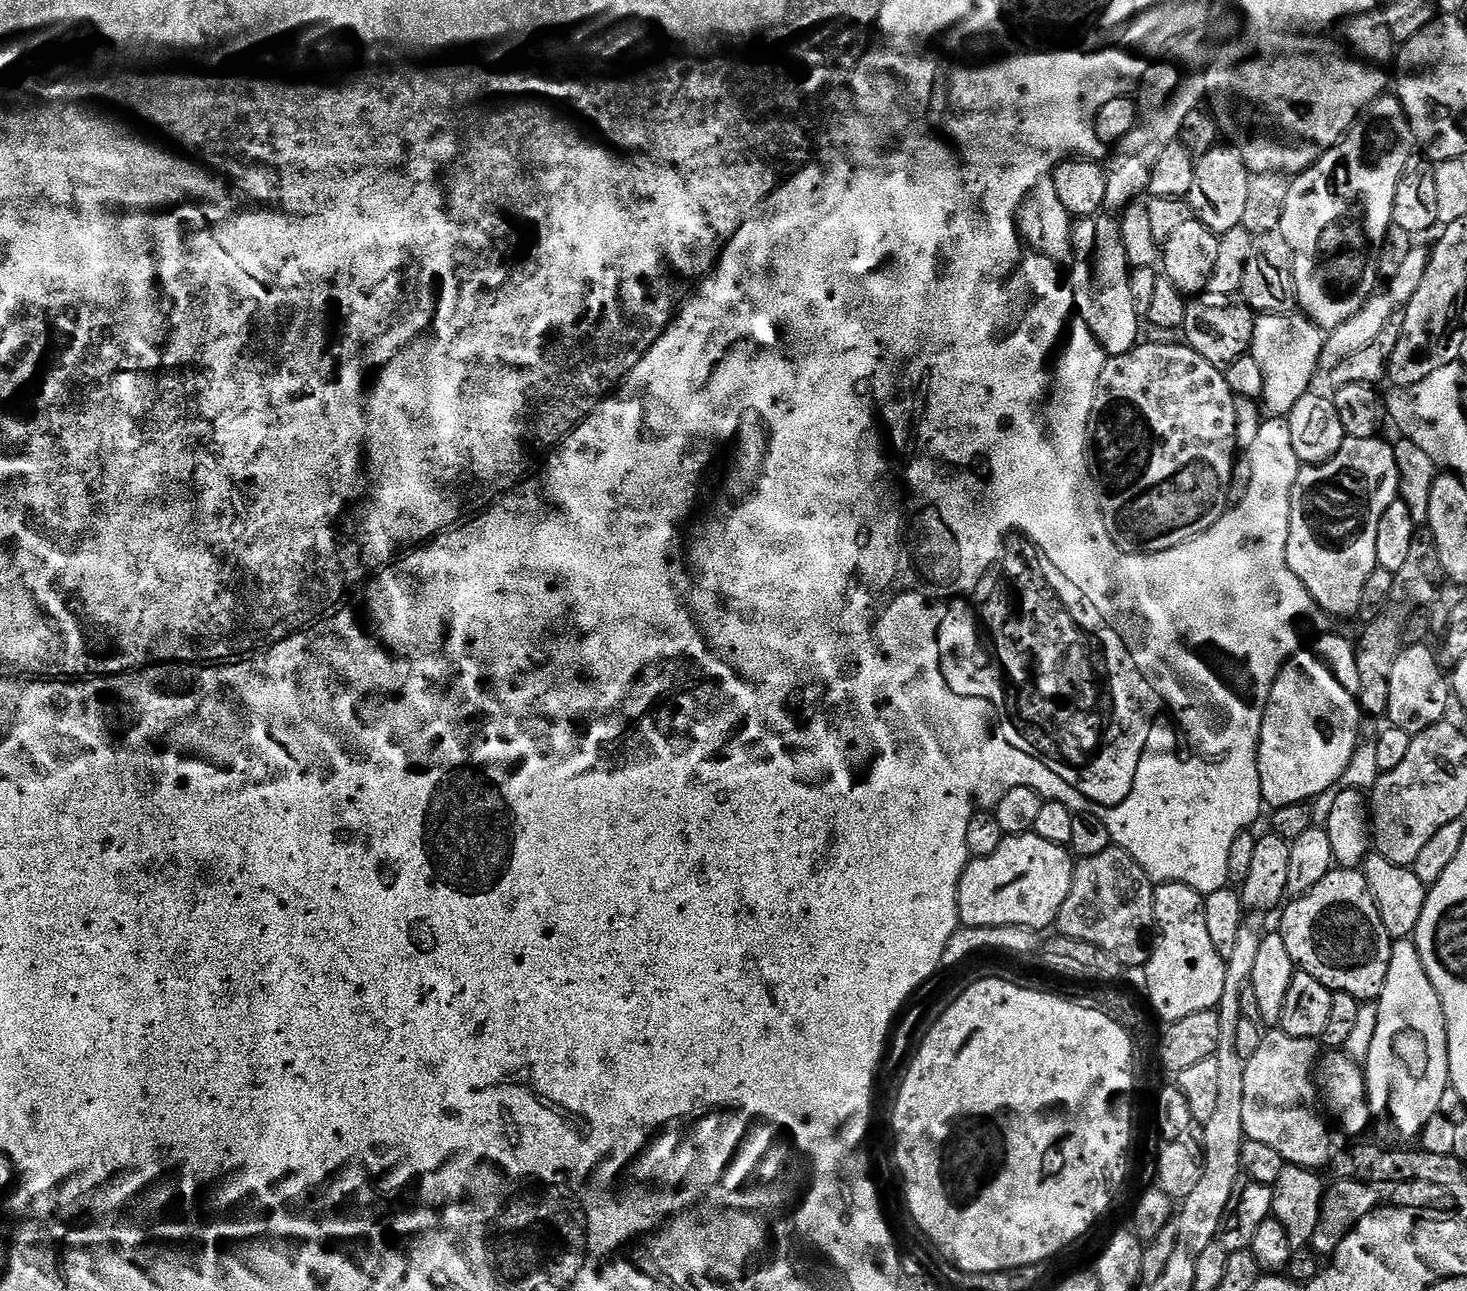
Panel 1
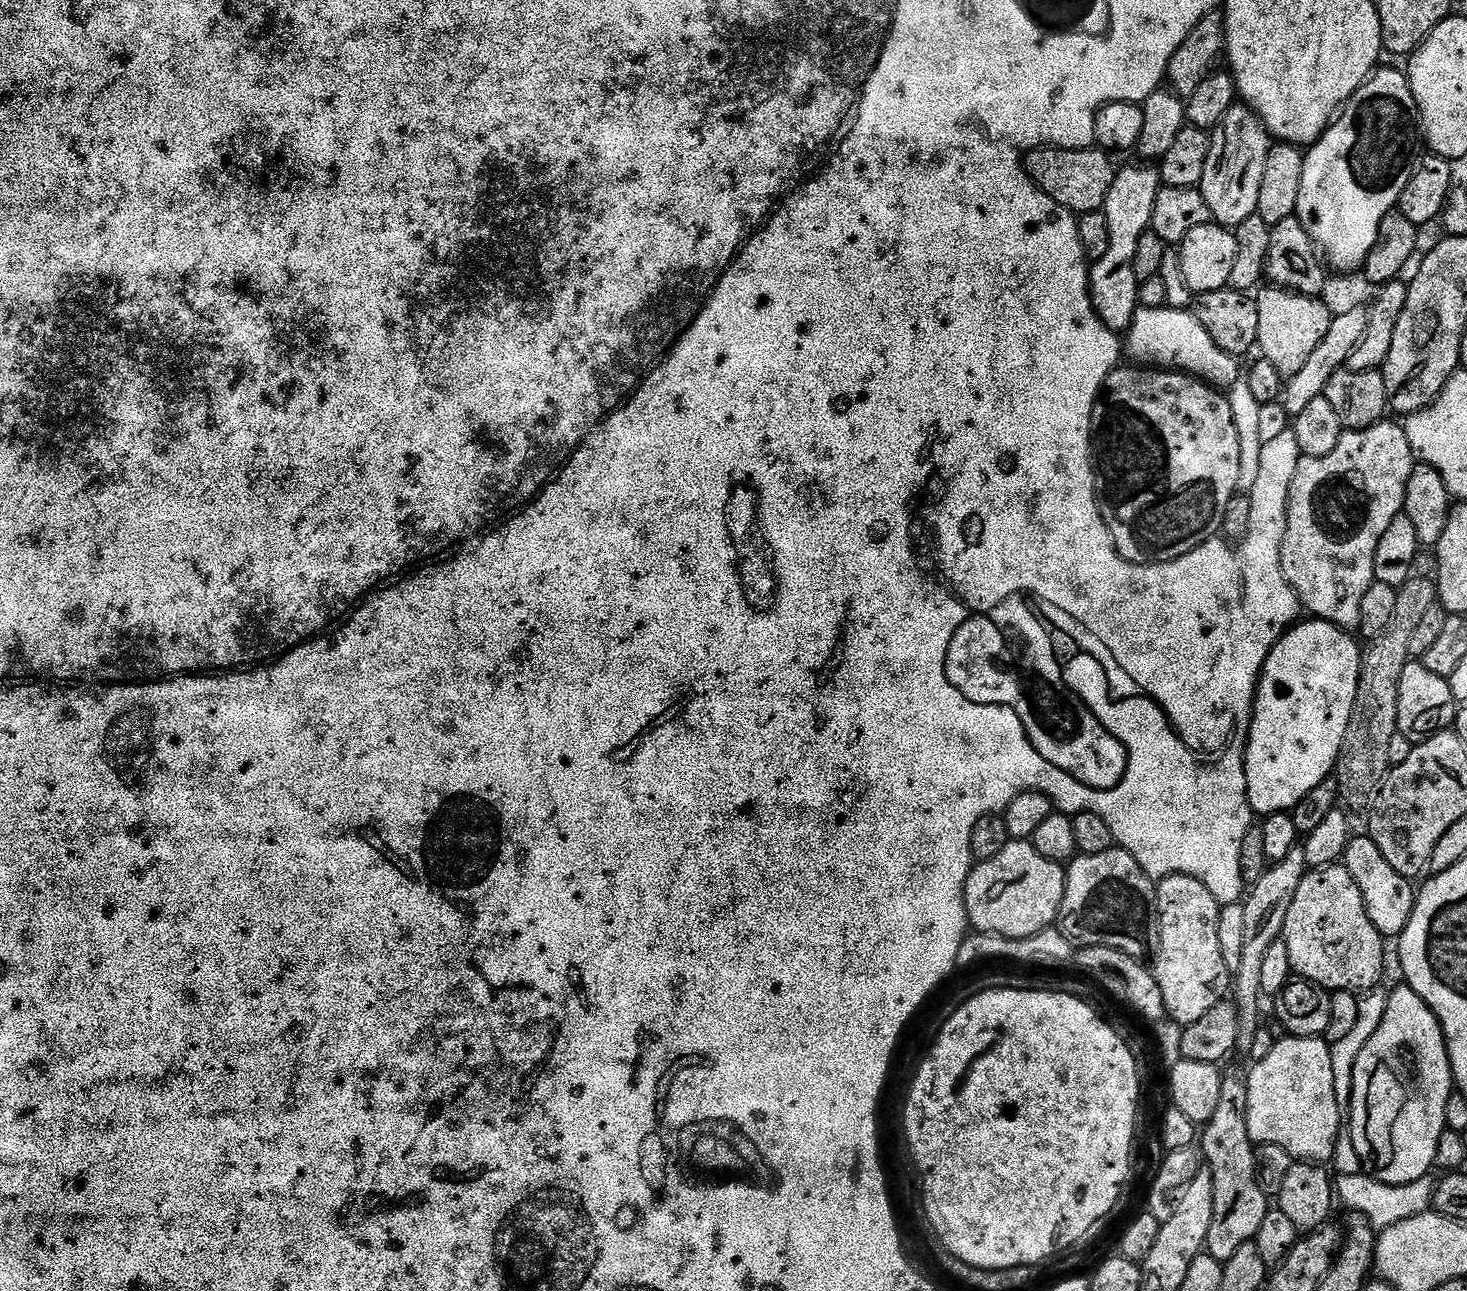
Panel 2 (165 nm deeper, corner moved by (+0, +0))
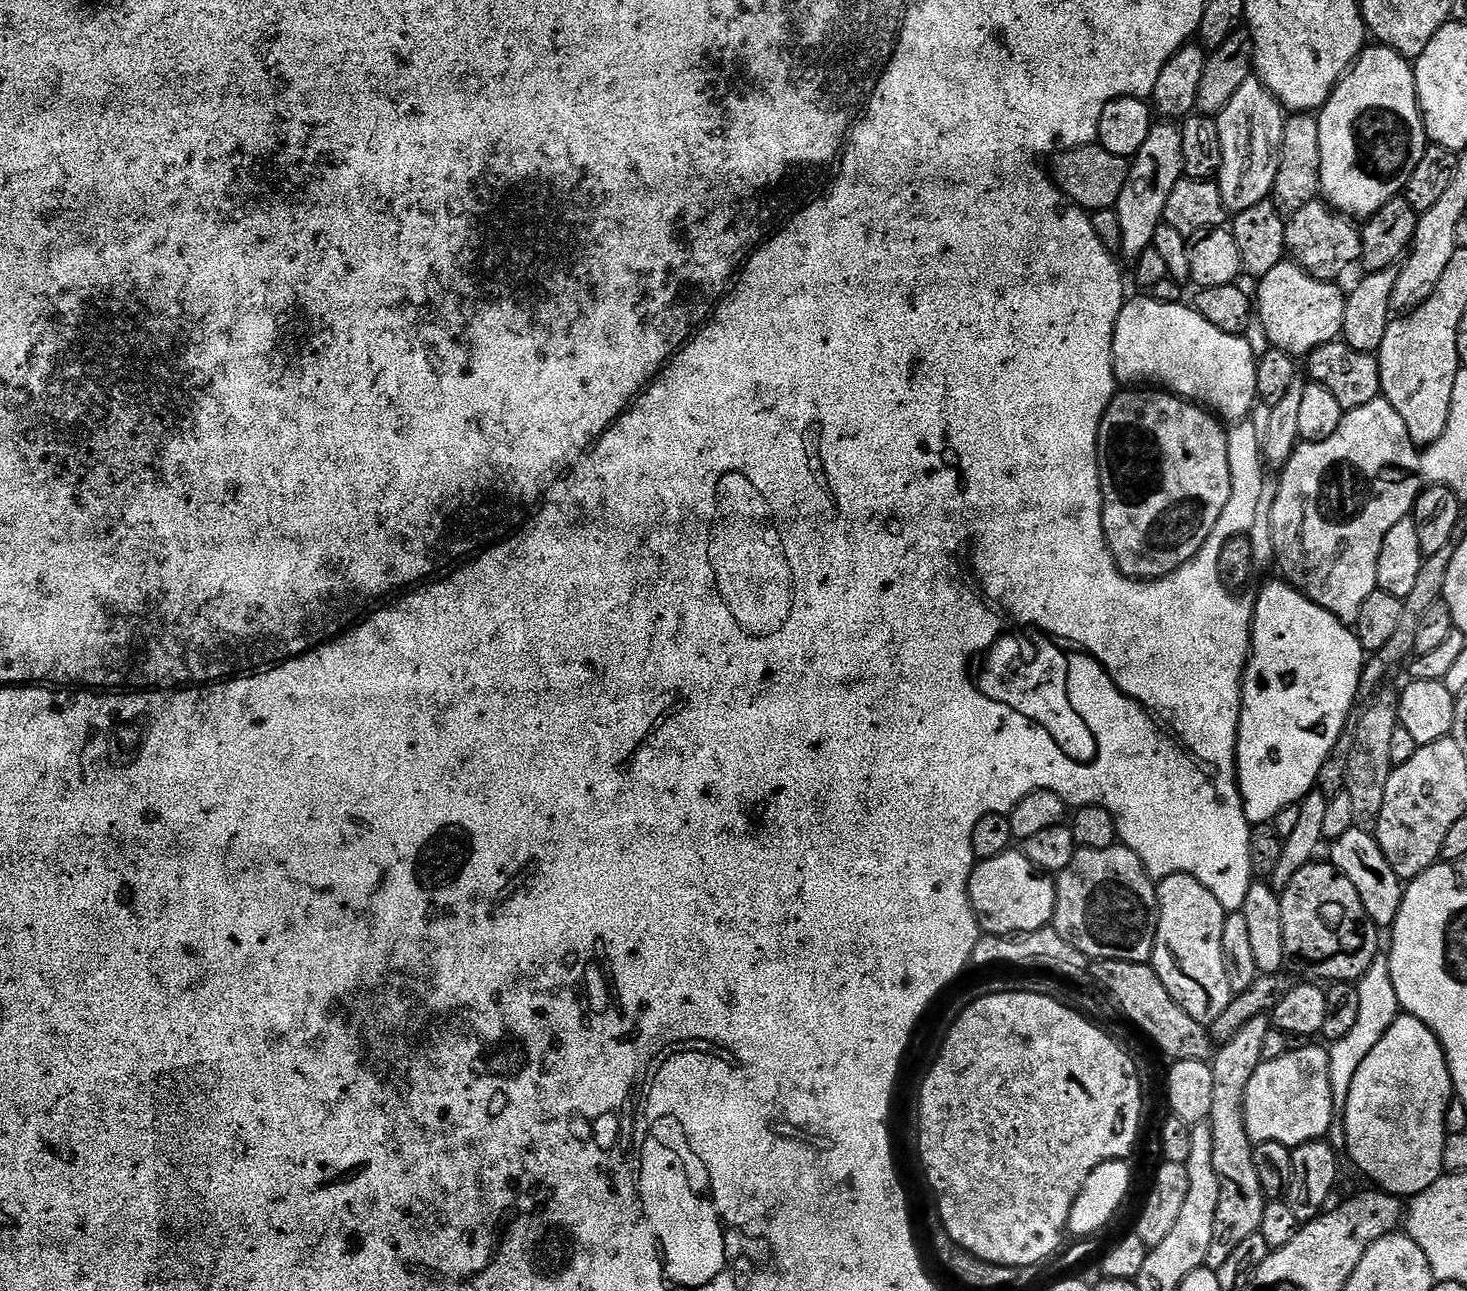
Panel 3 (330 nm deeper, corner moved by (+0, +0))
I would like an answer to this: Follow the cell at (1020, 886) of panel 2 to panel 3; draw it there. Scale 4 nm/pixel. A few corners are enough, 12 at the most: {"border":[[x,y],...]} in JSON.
{"border":[[1009,850],[979,861],[968,901],[987,935],[1052,924],[1056,885]]}

